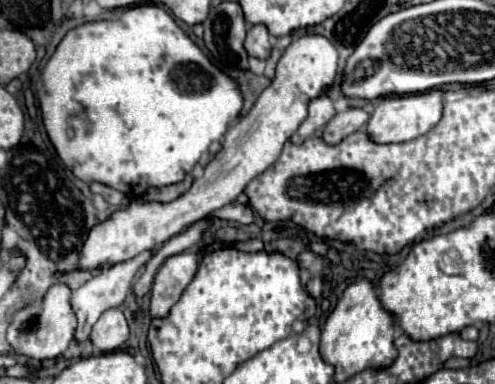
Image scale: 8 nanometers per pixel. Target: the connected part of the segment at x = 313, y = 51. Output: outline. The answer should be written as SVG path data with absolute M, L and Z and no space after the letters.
M303 35L293 41L277 63L275 79L259 95L251 111L241 117L225 135L223 149L205 167L203 177L195 179L191 189L177 197L177 201L155 203L137 197L125 209L117 209L109 219L93 225L83 249L79 253L77 269L91 271L97 267L113 267L117 263L133 259L145 249L159 249L167 239L185 231L185 227L201 221L211 211L221 209L235 201L245 185L261 175L281 153L281 145L297 131L305 121L305 111L311 99L319 97L333 85L337 75L337 49L323 35Z

